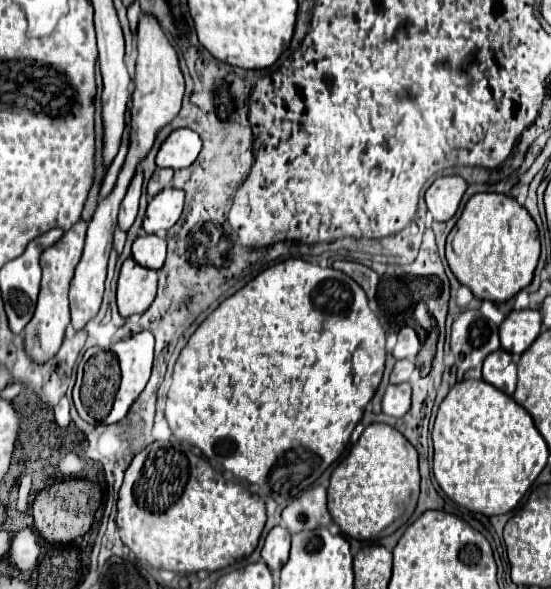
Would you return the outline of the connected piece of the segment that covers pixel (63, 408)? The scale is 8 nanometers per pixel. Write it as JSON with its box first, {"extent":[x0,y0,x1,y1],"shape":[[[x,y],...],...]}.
{"extent":[54,397,70,427],"shape":[[[66,397],[56,405],[54,415],[56,415],[56,423],[60,427],[68,427],[68,423],[70,423],[70,403],[68,403]]]}

